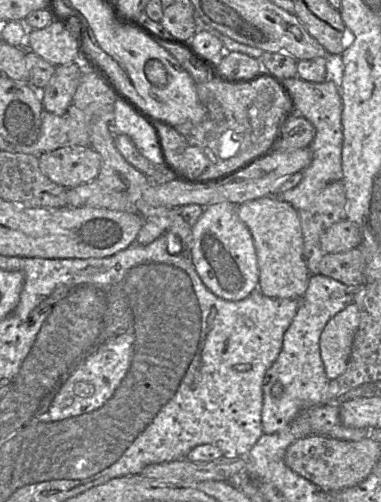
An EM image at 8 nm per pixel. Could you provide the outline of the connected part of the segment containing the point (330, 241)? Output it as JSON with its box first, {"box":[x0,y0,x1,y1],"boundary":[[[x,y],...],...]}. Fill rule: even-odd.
{"box":[320,220,360,254],"boundary":[[[349,220],[333,224],[320,236],[320,247],[328,254],[347,252],[358,247],[360,242],[359,228]]]}

